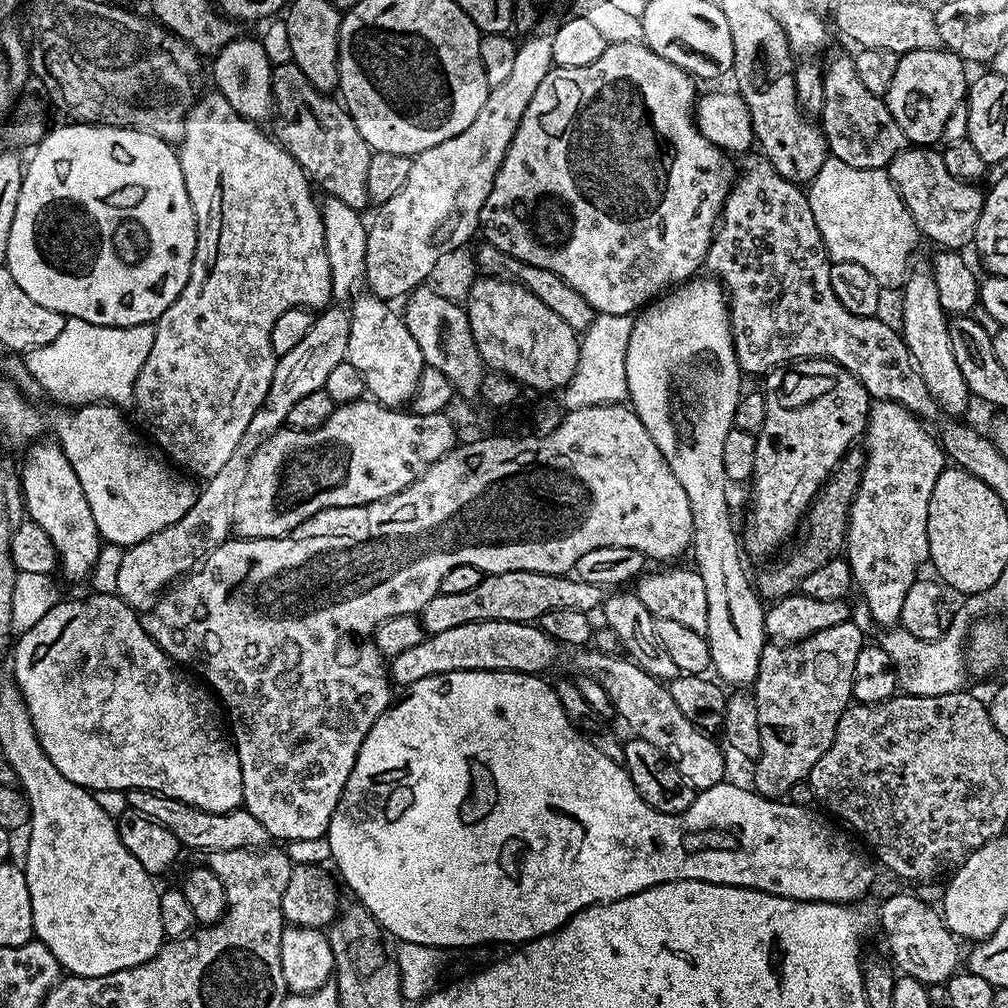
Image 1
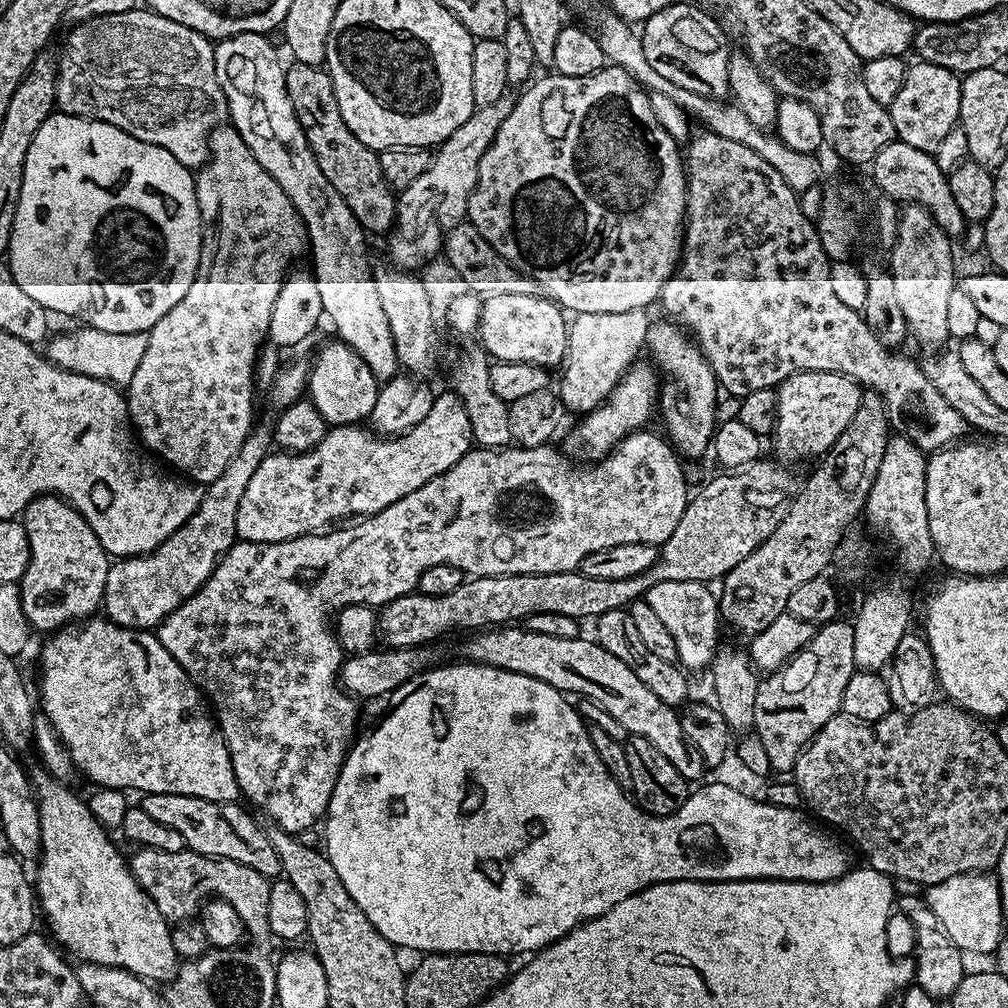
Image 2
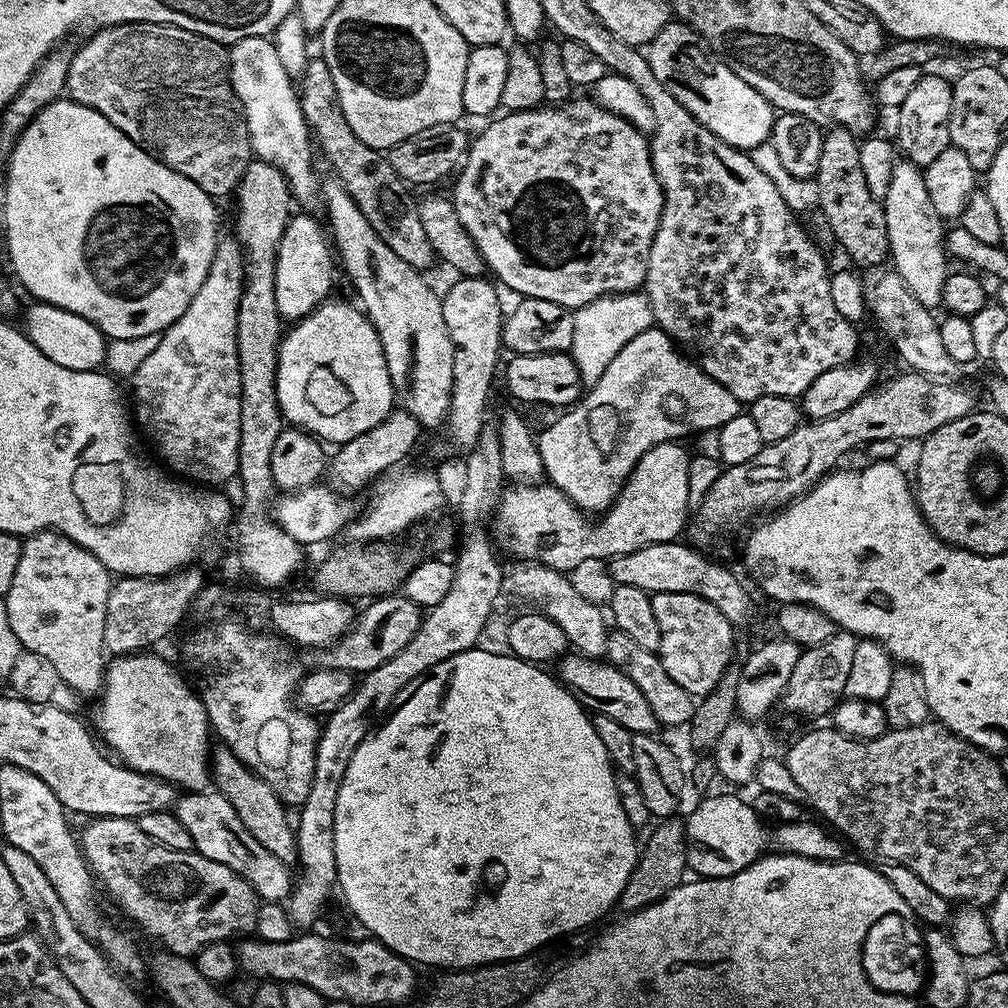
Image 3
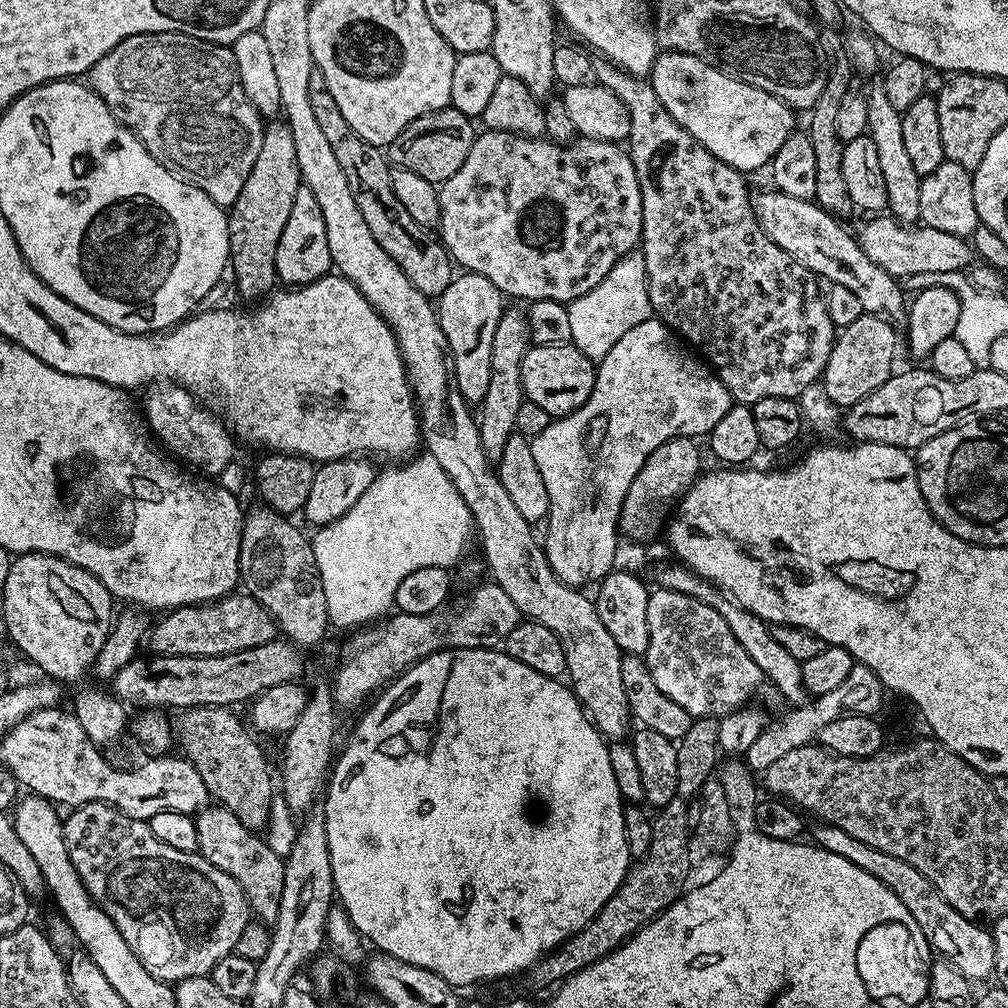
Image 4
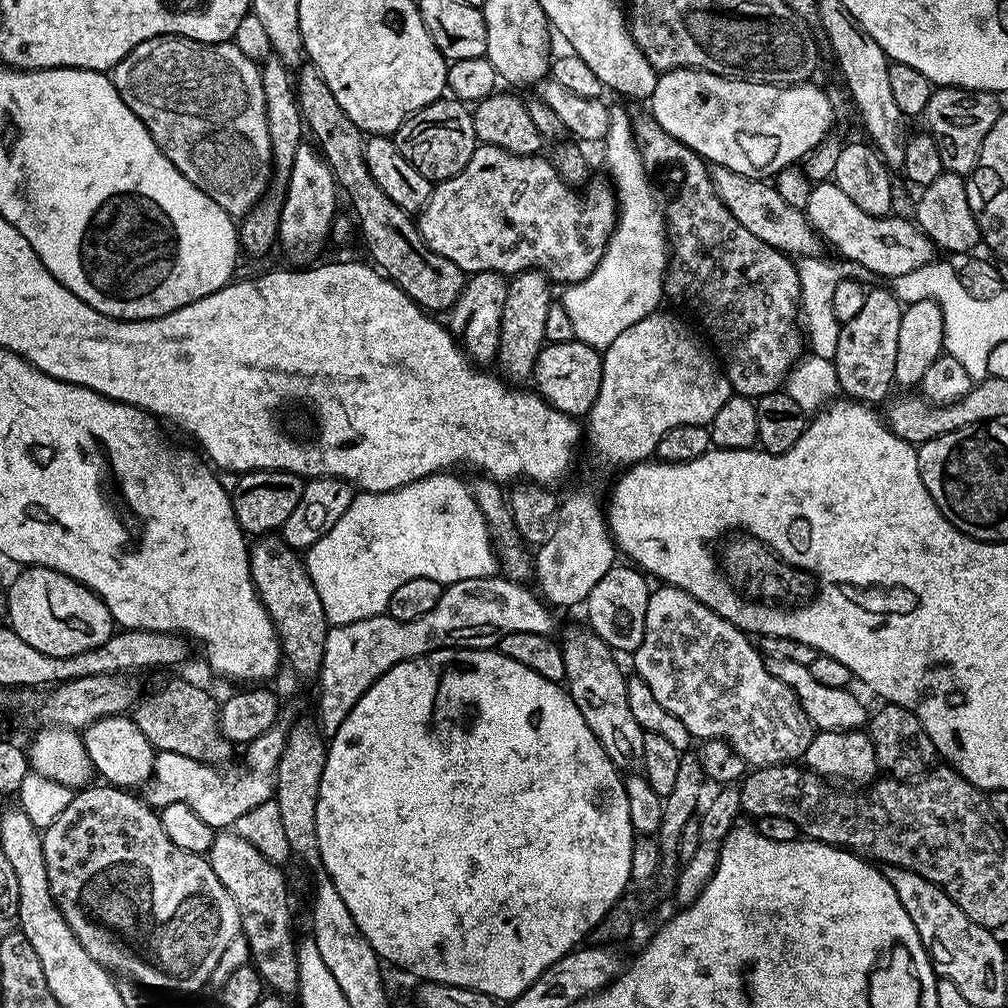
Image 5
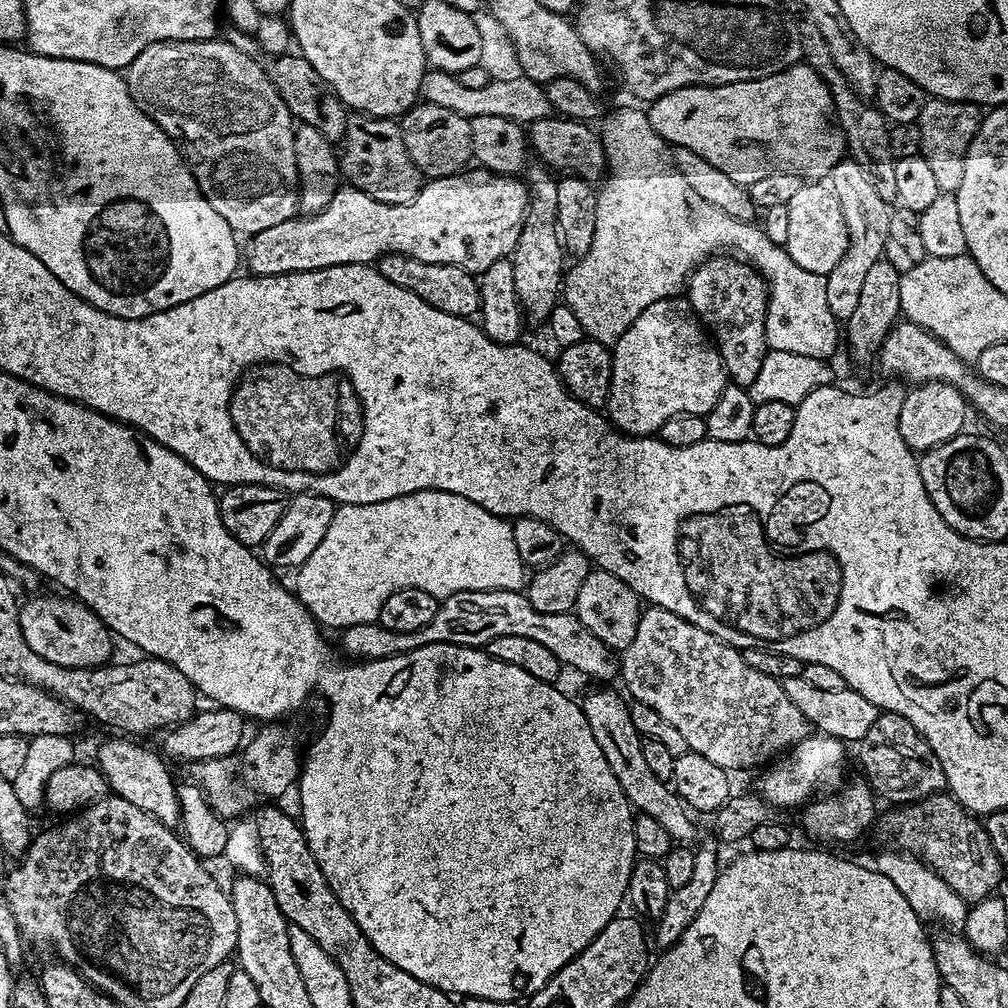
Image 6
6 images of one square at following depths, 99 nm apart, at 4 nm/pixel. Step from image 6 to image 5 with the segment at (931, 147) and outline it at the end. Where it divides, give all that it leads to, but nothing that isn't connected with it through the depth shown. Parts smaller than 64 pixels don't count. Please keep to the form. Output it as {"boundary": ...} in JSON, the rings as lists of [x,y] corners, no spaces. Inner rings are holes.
{"boundary":[[[937,87],[932,91],[923,119],[928,120],[926,131],[938,146],[938,158],[942,158],[945,172],[967,177],[976,169],[982,142],[1000,117],[1000,100],[1001,97],[997,93],[983,90]]]}

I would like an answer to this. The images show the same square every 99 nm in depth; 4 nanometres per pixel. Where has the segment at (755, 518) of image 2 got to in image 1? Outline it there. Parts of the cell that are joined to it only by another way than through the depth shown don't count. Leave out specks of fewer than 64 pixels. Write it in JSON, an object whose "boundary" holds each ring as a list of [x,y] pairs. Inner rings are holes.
{"boundary":[[[514,570],[497,576],[485,575],[478,582],[478,586],[462,594],[440,594],[430,598],[430,602],[426,602],[426,606],[418,614],[418,619],[428,634],[450,630],[453,626],[466,626],[466,622],[501,620],[526,624],[539,621],[540,617],[550,610],[582,610],[589,614],[595,613],[595,608],[597,611],[603,605],[605,595],[605,589],[577,580],[572,574],[551,576],[541,572]]]}

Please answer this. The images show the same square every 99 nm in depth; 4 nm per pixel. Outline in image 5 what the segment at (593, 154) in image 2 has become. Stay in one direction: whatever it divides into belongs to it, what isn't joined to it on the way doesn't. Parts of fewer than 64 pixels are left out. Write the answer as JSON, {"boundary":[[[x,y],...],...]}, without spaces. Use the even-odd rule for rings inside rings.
{"boundary":[[[480,144],[477,146],[470,158],[470,162],[466,162],[466,166],[457,176],[452,176],[449,180],[441,180],[433,187],[432,197],[428,199],[427,204],[424,205],[422,211],[419,213],[418,227],[420,229],[420,236],[426,242],[426,246],[430,246],[430,250],[442,254],[442,258],[454,262],[465,274],[498,272],[505,278],[511,278],[517,272],[539,270],[551,277],[557,285],[560,283],[560,286],[577,284],[582,278],[590,275],[594,270],[594,266],[598,266],[598,262],[604,253],[604,248],[608,245],[608,239],[616,228],[616,218],[618,215],[616,189],[612,187],[607,179],[596,180],[596,178],[592,178],[589,179],[586,187],[583,189],[583,192],[585,191],[584,196],[579,196],[576,193],[579,191],[574,190],[573,185],[566,183],[558,174],[558,170],[554,170],[551,159],[544,157],[543,160],[542,157],[543,155],[540,154],[535,156],[510,154],[498,146],[490,146],[489,144]]]}

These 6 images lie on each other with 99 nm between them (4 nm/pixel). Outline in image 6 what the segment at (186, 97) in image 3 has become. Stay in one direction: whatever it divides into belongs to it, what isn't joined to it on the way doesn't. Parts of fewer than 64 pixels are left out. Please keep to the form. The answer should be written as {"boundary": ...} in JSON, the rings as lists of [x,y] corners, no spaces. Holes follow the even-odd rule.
{"boundary":[[[227,39],[163,40],[146,46],[126,69],[134,102],[180,149],[202,194],[226,218],[232,231],[245,237],[293,219],[298,212],[298,177],[294,162],[294,117],[270,82],[259,59],[242,54]]]}

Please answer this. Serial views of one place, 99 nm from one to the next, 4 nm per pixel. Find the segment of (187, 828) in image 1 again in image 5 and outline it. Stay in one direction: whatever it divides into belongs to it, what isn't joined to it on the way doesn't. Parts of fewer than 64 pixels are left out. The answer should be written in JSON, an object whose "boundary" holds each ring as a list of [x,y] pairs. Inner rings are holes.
{"boundary":[[[220,830],[213,835],[206,859],[214,874],[218,874],[218,882],[222,882],[226,890],[230,890],[230,898],[234,898],[238,906],[240,931],[250,946],[252,967],[258,970],[265,985],[273,993],[285,998],[291,997],[298,989],[298,958],[296,957],[298,944],[295,939],[292,941],[292,908],[288,905],[288,886],[284,882],[283,874],[280,873],[281,869],[267,860],[246,838],[240,837],[233,830]]]}

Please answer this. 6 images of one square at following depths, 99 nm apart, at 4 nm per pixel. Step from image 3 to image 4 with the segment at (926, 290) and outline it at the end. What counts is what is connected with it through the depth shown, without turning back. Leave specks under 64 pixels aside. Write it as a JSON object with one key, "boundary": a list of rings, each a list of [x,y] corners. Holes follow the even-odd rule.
{"boundary":[[[876,86],[873,92],[867,93],[867,97],[867,135],[872,137],[874,147],[878,149],[878,162],[882,166],[882,182],[886,182],[886,194],[888,195],[887,211],[901,222],[919,221],[918,194],[922,178],[918,174],[918,170],[914,170],[914,165],[910,163],[906,141],[902,139],[902,114],[898,110],[894,110],[890,98],[886,98],[883,87]]]}

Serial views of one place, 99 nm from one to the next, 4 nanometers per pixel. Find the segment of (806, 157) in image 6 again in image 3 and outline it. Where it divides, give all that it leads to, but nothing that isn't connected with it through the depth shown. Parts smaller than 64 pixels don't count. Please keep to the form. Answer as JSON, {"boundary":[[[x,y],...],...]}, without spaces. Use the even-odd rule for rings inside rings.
{"boundary":[[[669,22],[665,24],[663,30],[654,37],[652,43],[647,45],[646,55],[650,70],[654,70],[654,78],[674,94],[674,98],[683,108],[690,113],[699,124],[706,126],[722,142],[726,142],[735,148],[745,150],[755,150],[759,144],[769,143],[772,134],[772,124],[776,121],[777,113],[774,111],[772,104],[758,90],[754,90],[730,66],[726,66],[719,56],[713,54],[700,39],[690,25],[683,22]]]}

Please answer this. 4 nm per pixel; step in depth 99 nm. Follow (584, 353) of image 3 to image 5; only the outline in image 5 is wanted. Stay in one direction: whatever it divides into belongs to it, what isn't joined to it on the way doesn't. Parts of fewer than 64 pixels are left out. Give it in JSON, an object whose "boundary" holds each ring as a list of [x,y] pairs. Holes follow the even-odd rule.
{"boundary":[[[613,107],[608,133],[602,141],[607,175],[616,189],[616,228],[598,266],[577,284],[563,289],[562,303],[574,326],[575,339],[597,350],[608,348],[622,330],[630,330],[634,322],[642,322],[642,318],[657,311],[661,307],[660,300],[665,299],[664,274],[668,271],[670,241],[664,231],[662,204],[656,201],[656,192],[648,181],[650,174],[640,157],[632,121],[626,109]]]}

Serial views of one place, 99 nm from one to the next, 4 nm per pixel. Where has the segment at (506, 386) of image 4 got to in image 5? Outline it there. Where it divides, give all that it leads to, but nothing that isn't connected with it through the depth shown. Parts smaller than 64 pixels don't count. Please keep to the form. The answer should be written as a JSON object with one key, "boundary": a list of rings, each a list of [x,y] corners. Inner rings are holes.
{"boundary":[[[529,270],[517,272],[507,281],[507,286],[506,302],[502,306],[502,326],[496,360],[498,365],[500,364],[499,371],[509,381],[528,382],[532,378],[534,362],[538,362],[538,354],[544,349],[546,343],[546,313],[554,303],[553,285],[545,273]]]}

